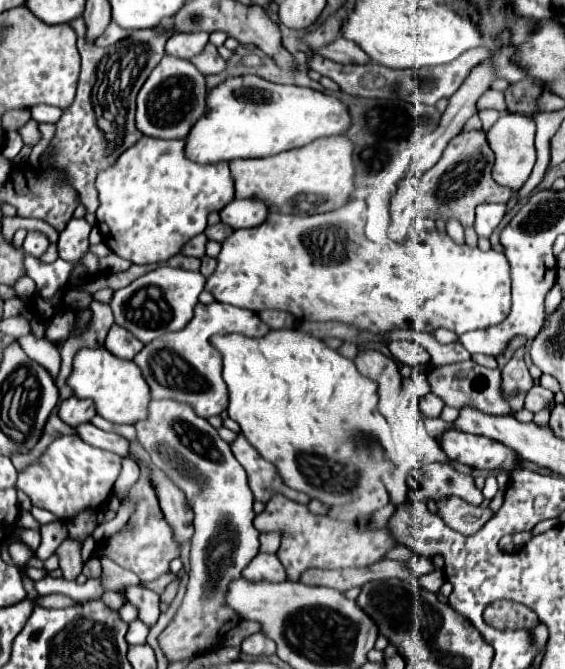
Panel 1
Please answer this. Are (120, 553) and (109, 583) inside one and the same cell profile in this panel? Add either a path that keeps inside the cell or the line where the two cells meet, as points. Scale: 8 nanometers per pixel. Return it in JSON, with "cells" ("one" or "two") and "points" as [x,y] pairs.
{"cells":"two","points":[[100,558],[104,556],[109,557],[118,567],[134,572],[140,578],[141,583]]}

